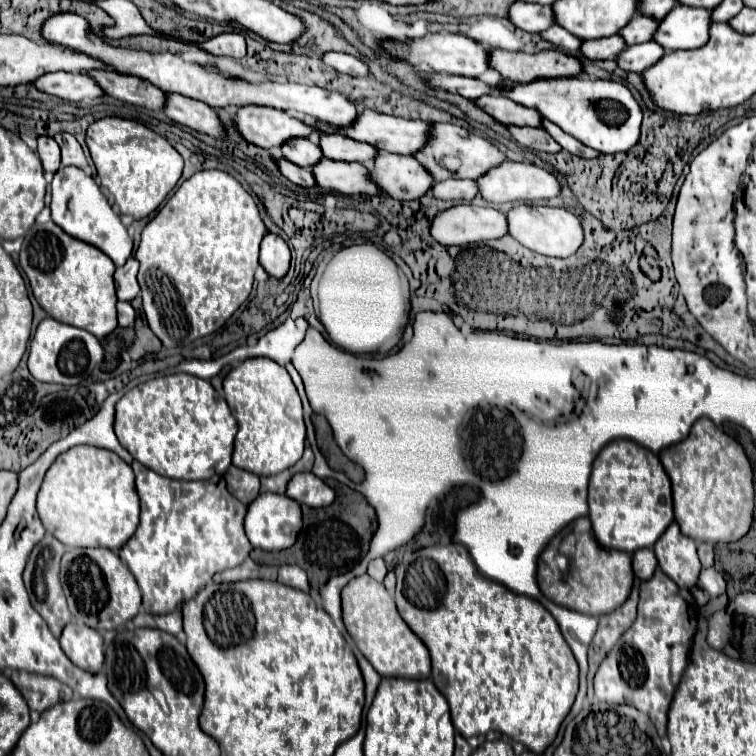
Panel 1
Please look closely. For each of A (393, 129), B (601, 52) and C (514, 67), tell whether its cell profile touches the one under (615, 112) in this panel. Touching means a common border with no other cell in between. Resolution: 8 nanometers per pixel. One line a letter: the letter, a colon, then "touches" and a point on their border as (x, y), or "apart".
A: apart
B: apart
C: touches (542, 77)

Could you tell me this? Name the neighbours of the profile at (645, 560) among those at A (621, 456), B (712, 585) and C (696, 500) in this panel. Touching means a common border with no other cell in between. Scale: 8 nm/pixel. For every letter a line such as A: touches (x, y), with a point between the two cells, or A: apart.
A: touches (641, 548)
B: apart
C: apart

